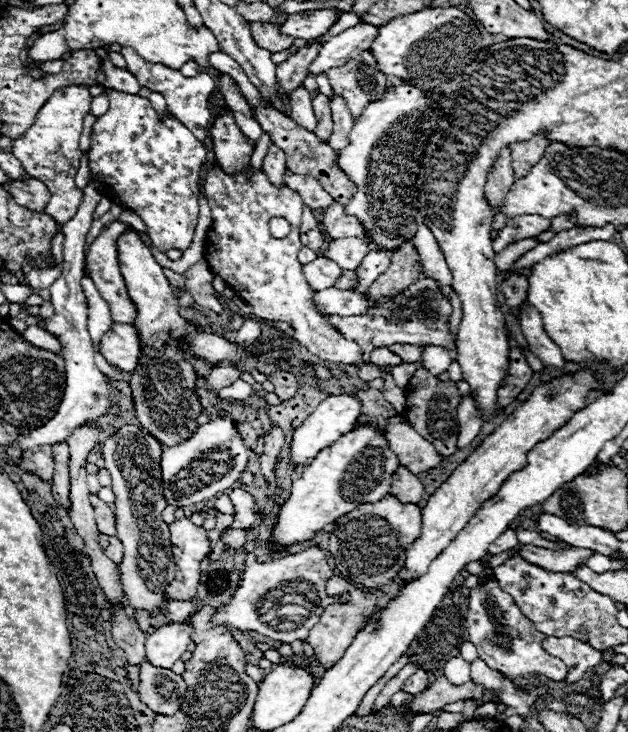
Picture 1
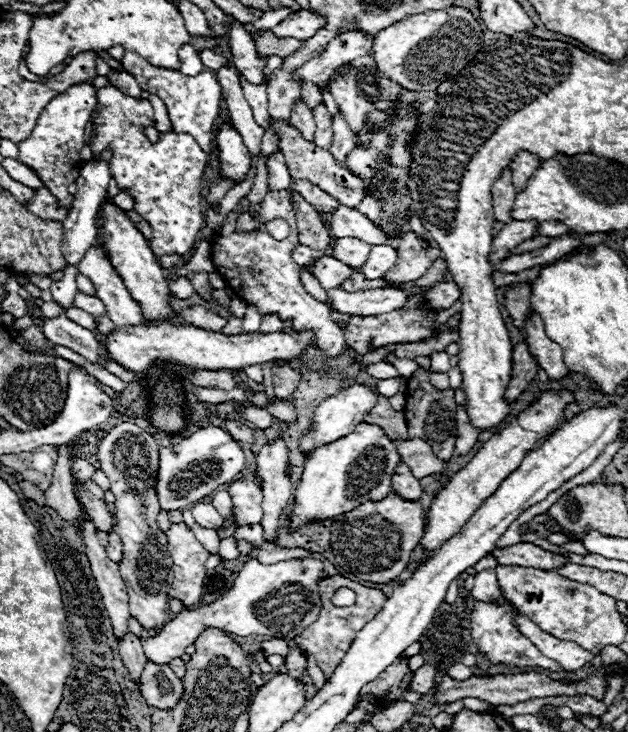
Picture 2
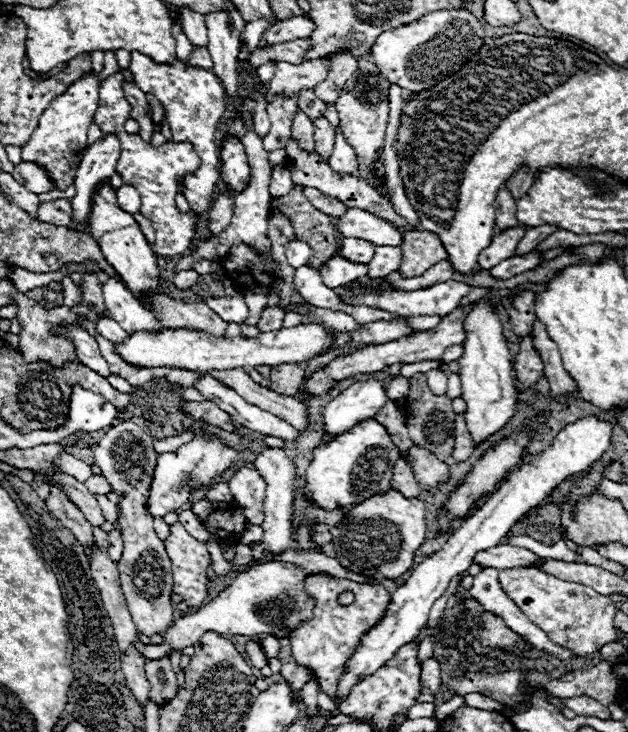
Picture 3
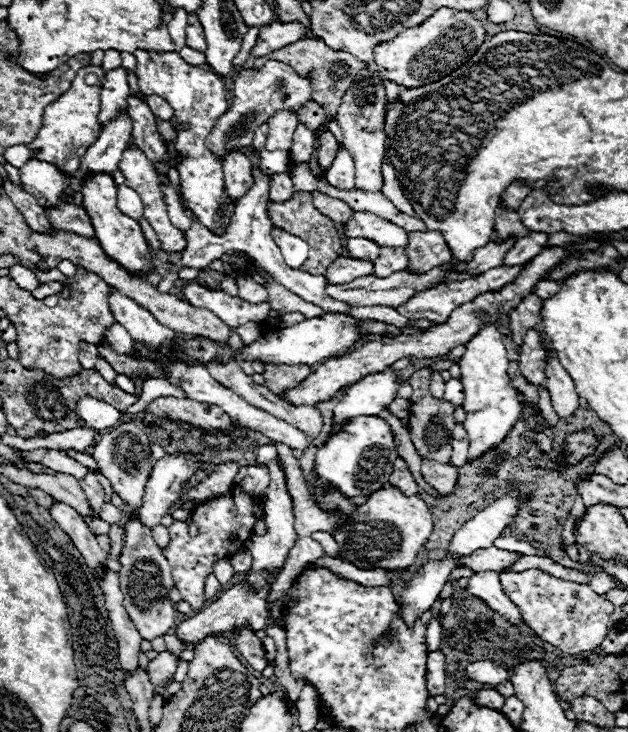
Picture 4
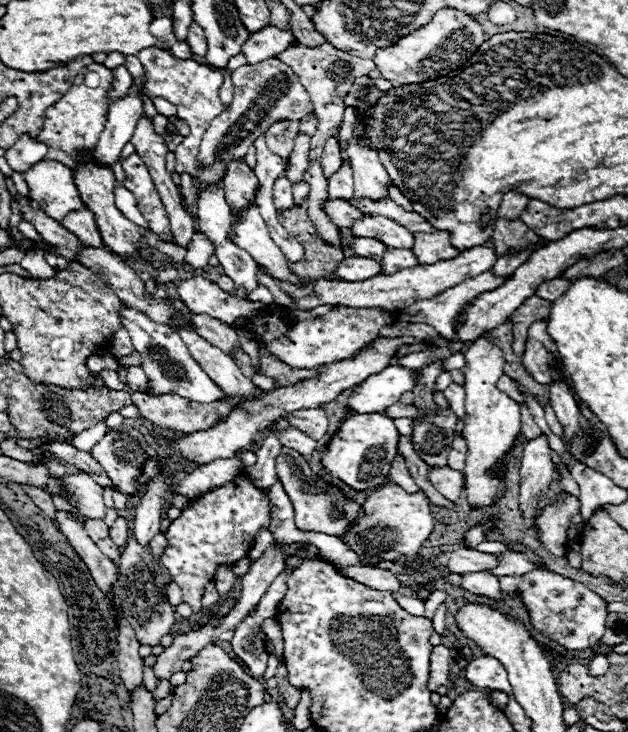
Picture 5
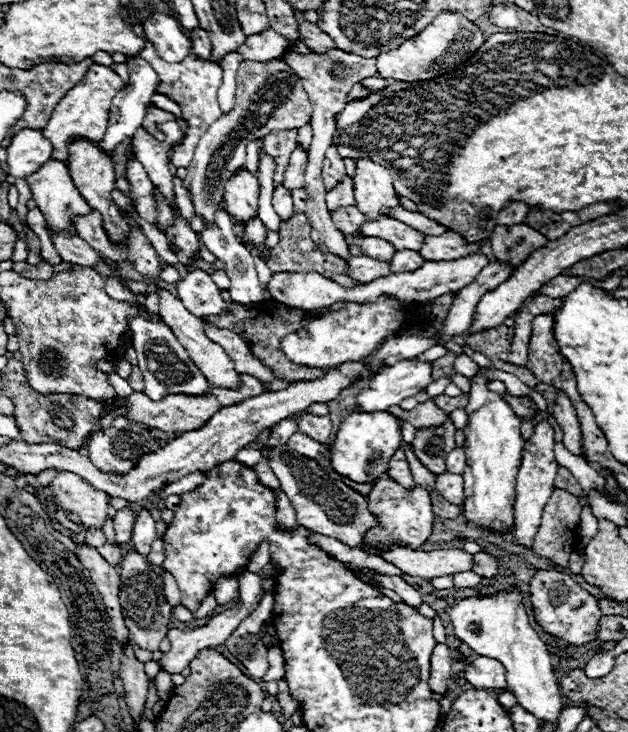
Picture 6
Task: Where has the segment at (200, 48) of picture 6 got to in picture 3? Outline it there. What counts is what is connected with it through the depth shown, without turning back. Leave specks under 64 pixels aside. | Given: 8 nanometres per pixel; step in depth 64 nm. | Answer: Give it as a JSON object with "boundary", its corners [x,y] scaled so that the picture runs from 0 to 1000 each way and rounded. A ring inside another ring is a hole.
{"boundary":[[[287,11],[290,22],[290,38],[299,55],[309,63],[328,63],[331,60],[331,38],[328,38],[328,25],[318,16],[309,16],[303,11]]]}

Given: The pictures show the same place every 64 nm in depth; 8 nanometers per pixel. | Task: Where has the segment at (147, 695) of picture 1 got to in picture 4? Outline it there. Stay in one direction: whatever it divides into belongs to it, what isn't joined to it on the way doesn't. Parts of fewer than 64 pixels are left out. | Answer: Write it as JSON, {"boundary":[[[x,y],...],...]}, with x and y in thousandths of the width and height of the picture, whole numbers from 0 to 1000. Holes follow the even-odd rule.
{"boundary":[[[255,891],[245,902],[236,904],[232,918],[236,918],[239,932],[245,934],[245,945],[248,948],[261,948],[268,934],[277,932],[274,921],[277,921],[280,910],[283,910],[283,904],[280,904],[280,899],[271,891]]]}

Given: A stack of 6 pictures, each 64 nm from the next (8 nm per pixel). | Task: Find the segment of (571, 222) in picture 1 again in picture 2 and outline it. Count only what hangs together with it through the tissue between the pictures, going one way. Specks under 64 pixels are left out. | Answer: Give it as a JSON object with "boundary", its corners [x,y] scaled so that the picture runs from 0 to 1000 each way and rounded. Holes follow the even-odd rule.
{"boundary":[[[879,301],[879,303],[860,306],[860,311],[857,311],[857,317],[854,317],[850,322],[892,322],[892,320],[901,320],[904,314],[908,314],[908,311],[904,311],[898,303]]]}

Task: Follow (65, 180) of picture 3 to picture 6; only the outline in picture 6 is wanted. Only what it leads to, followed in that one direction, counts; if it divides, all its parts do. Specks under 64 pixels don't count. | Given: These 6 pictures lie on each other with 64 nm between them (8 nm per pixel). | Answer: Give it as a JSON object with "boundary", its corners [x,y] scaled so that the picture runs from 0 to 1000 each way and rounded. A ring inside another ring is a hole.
{"boundary":[[[146,87],[137,96],[134,107],[115,123],[108,123],[102,128],[96,142],[89,142],[73,175],[67,178],[70,189],[83,191],[83,219],[108,221],[108,199],[121,189],[134,189],[134,191],[143,191],[143,194],[159,194],[159,189],[166,186],[169,172],[172,172],[175,139],[191,126],[194,117],[197,117],[197,112],[191,109],[191,104],[172,90]]]}

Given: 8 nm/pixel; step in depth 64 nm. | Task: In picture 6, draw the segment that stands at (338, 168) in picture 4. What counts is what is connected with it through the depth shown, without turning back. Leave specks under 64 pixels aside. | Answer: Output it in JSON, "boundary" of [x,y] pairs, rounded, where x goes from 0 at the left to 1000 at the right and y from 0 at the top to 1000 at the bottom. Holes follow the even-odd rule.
{"boundary":[[[548,240],[541,246],[541,251],[535,251],[519,265],[519,279],[522,279],[522,287],[535,287],[538,281],[561,281],[564,279],[564,257],[561,257],[557,240]]]}

